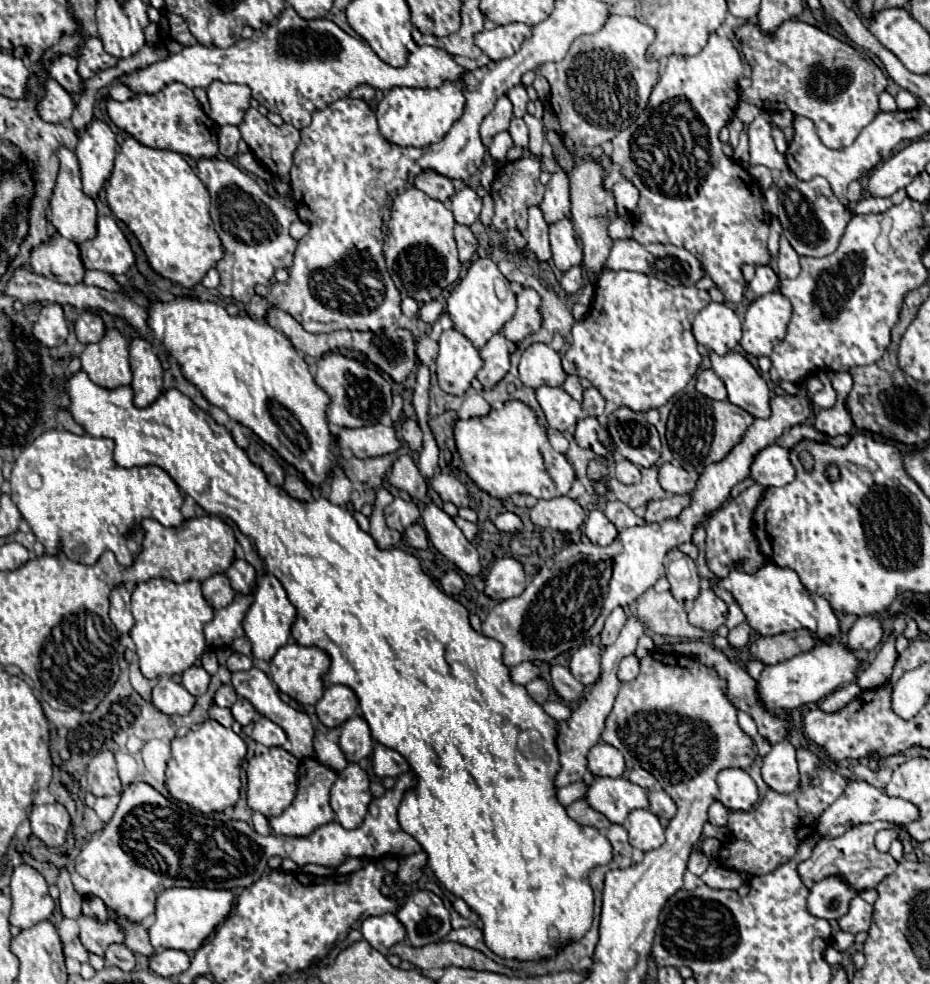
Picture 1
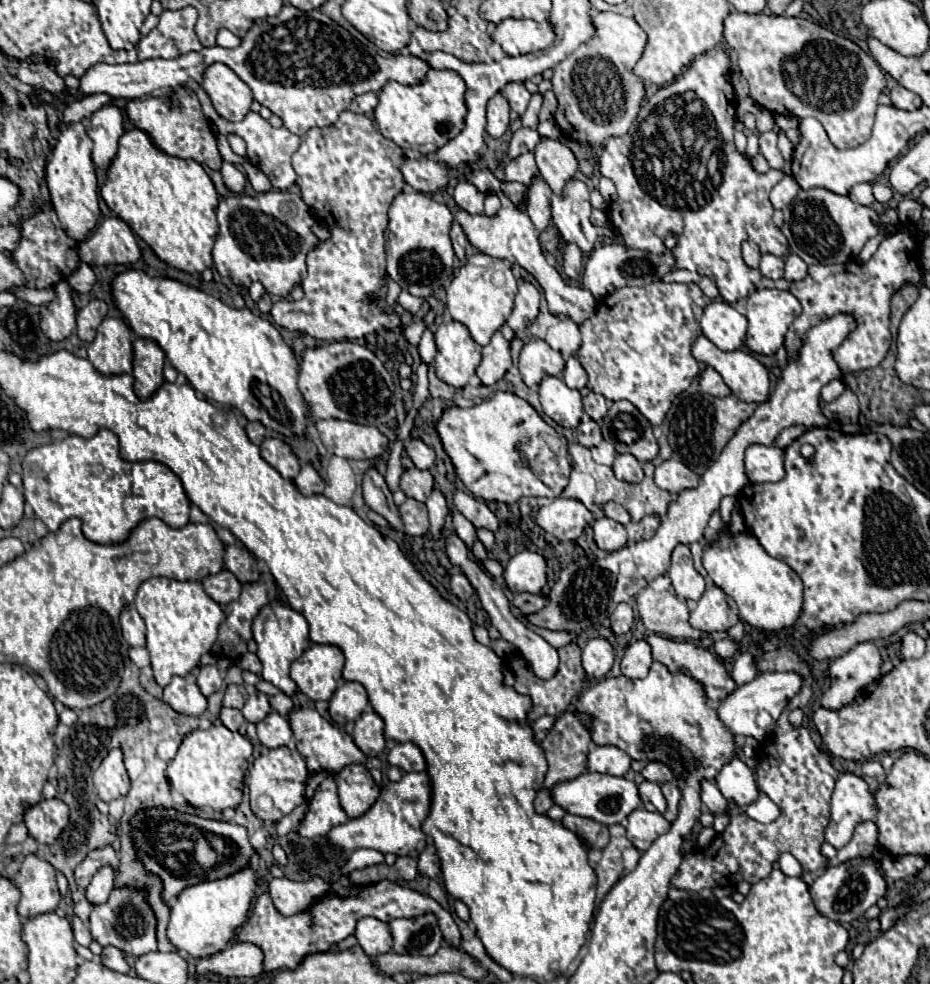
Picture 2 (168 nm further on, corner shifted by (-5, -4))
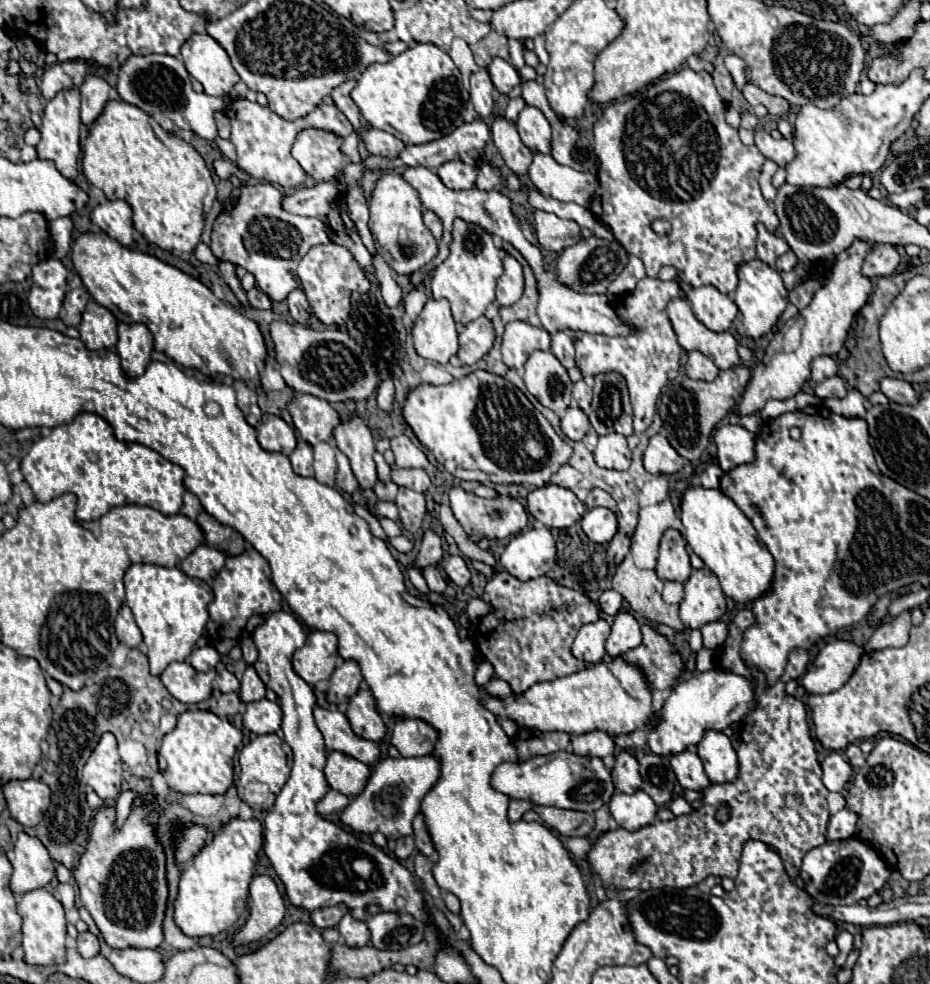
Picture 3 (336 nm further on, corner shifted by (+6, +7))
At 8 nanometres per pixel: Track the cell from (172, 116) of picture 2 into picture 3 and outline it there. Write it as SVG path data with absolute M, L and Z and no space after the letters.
M214 159L214 171L220 179L228 179L230 175L236 175L240 181L248 181L248 175L242 169L238 169L234 163L226 161L226 159Z

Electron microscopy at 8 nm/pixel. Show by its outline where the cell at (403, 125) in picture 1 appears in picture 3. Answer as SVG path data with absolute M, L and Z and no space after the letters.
M418 43L388 63L370 65L354 87L352 99L372 127L402 139L406 145L420 145L460 127L464 123L462 111L470 95L450 55L436 45Z

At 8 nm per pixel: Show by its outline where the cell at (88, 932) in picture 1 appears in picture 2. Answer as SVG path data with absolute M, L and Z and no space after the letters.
M131 886L113 888L109 900L103 904L93 904L91 912L91 936L101 946L115 946L127 956L141 956L151 950L157 950L157 918L147 902L147 890L137 890Z

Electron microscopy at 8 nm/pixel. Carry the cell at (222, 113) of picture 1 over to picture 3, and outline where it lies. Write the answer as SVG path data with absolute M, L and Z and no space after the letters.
M196 33L180 49L186 71L202 83L204 93L212 97L228 97L240 81L228 53L206 33Z

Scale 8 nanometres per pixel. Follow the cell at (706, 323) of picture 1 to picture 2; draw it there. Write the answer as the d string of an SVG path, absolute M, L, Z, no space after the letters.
M713 300L707 304L701 318L703 334L721 350L741 348L747 334L747 318L739 314L731 304Z

